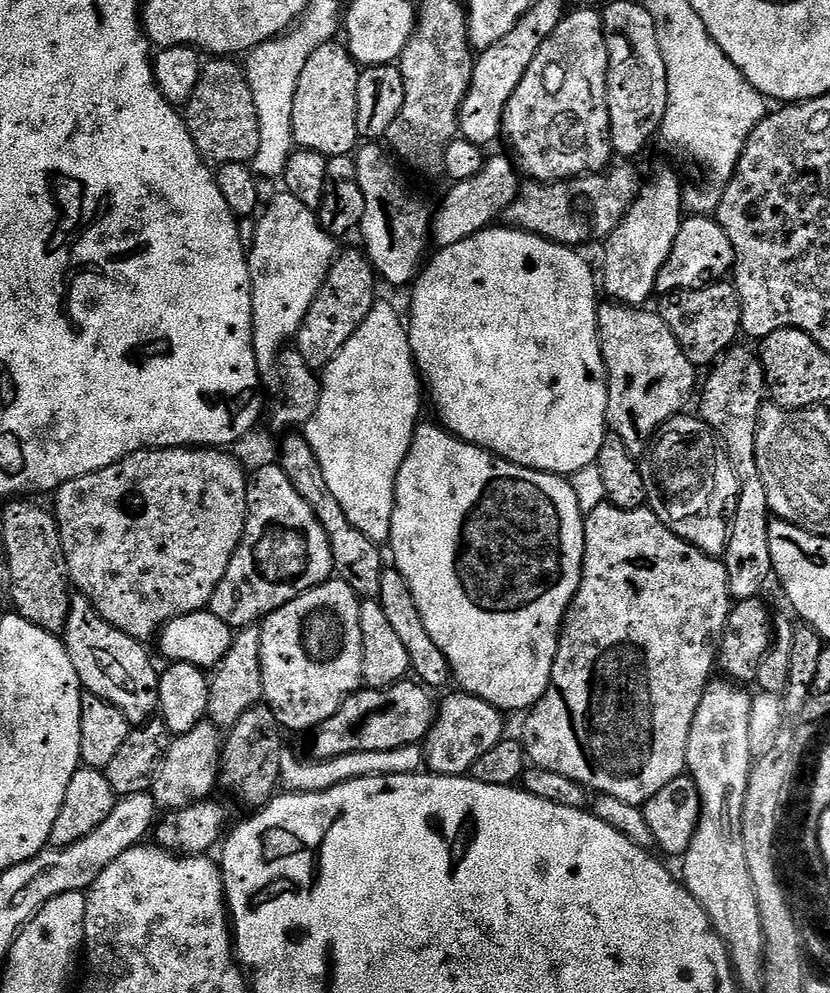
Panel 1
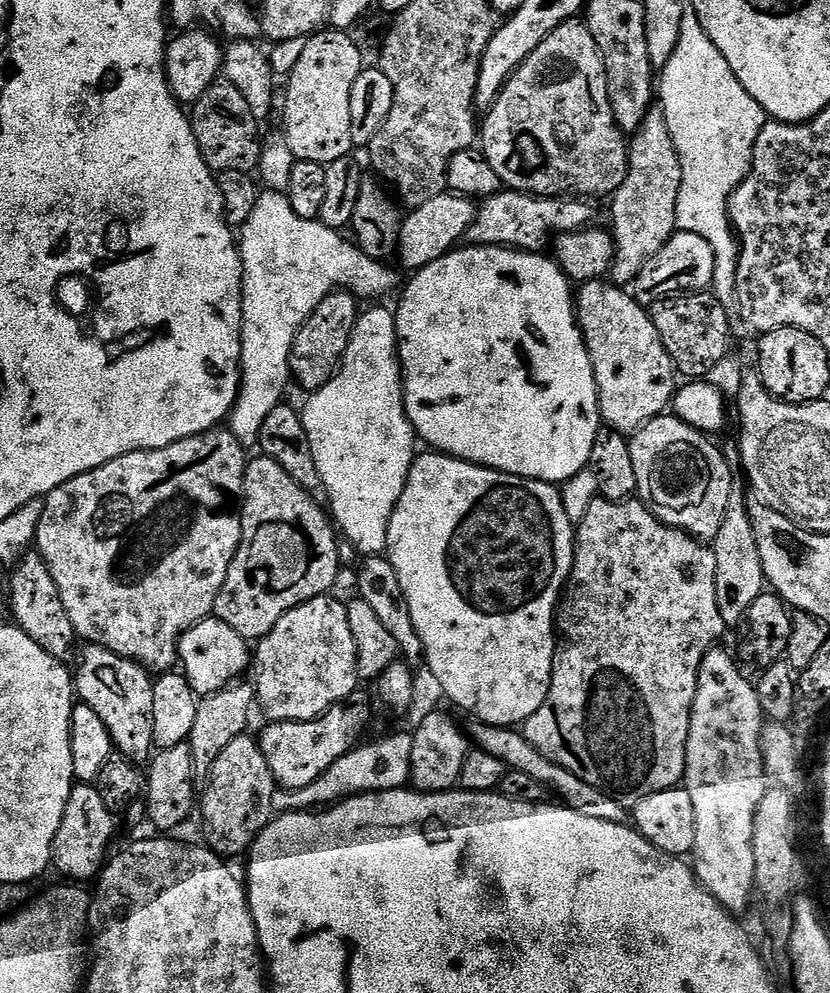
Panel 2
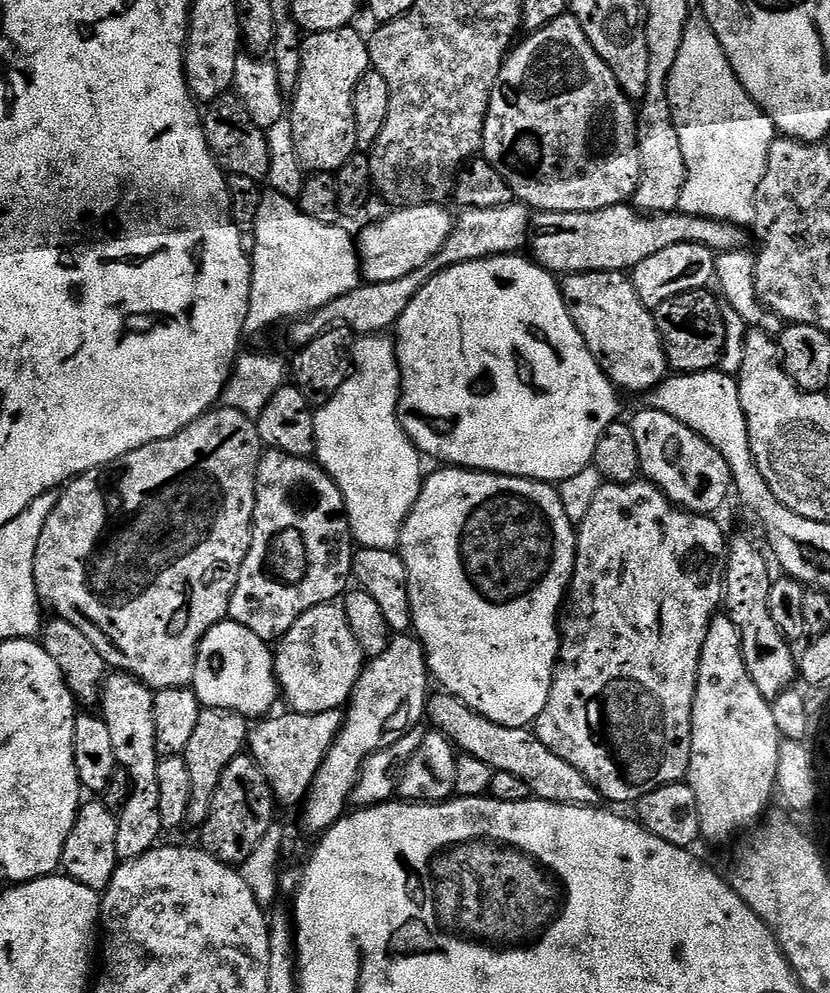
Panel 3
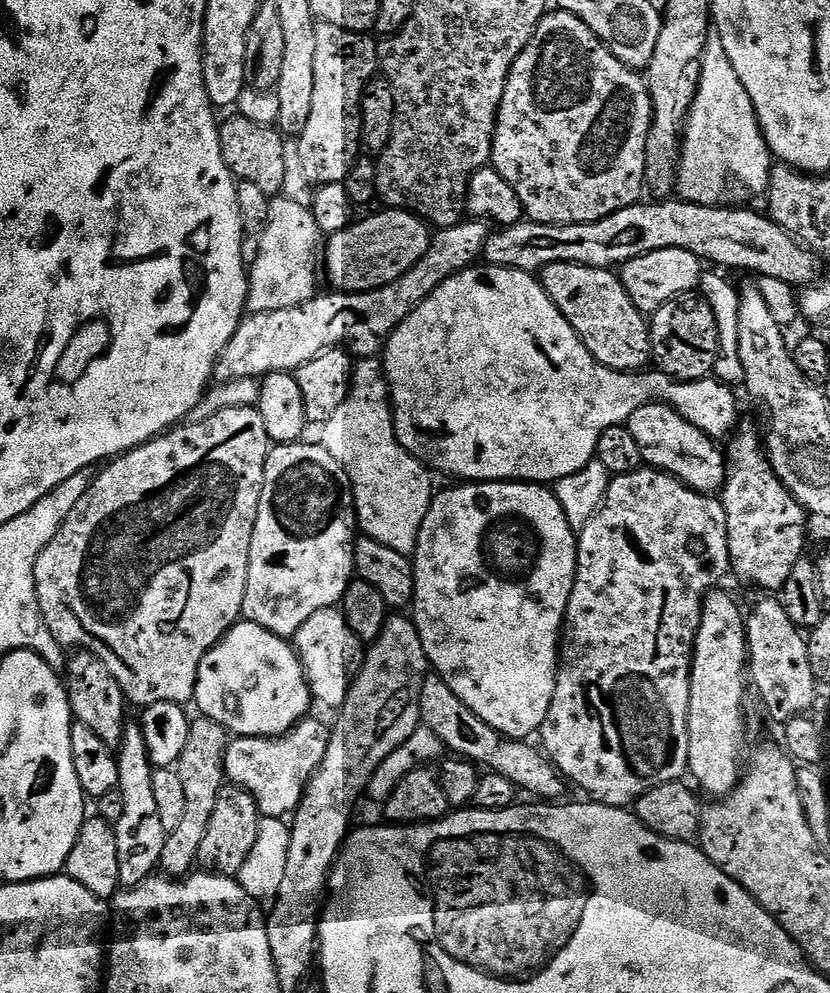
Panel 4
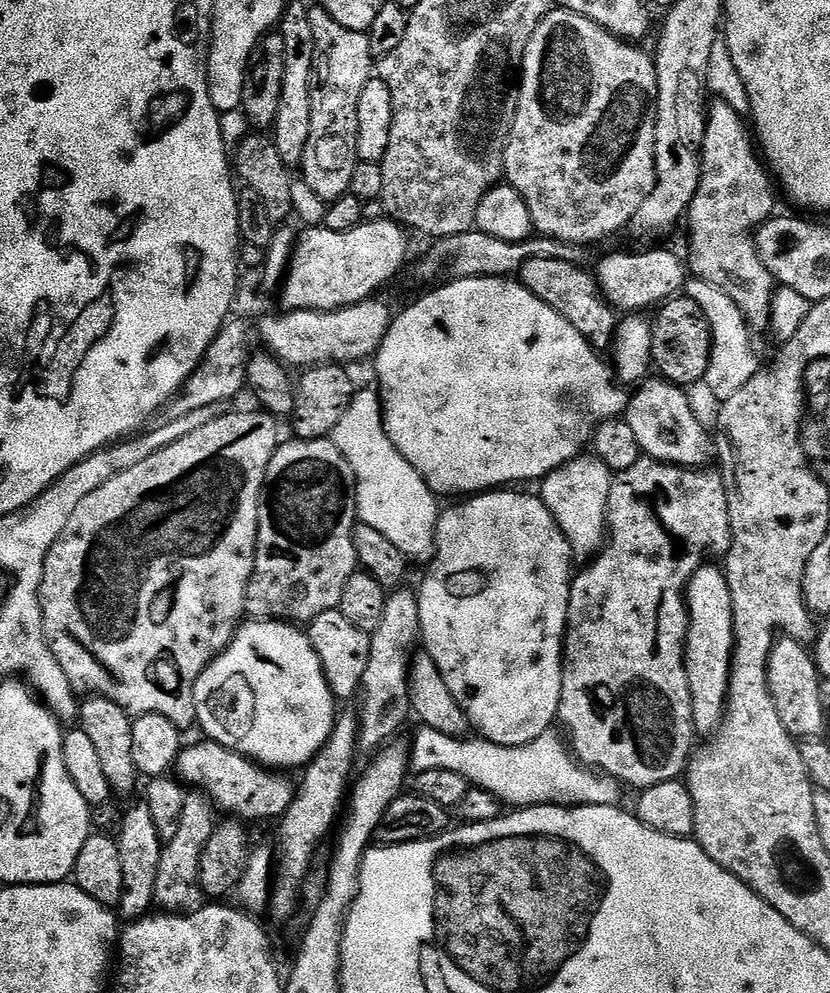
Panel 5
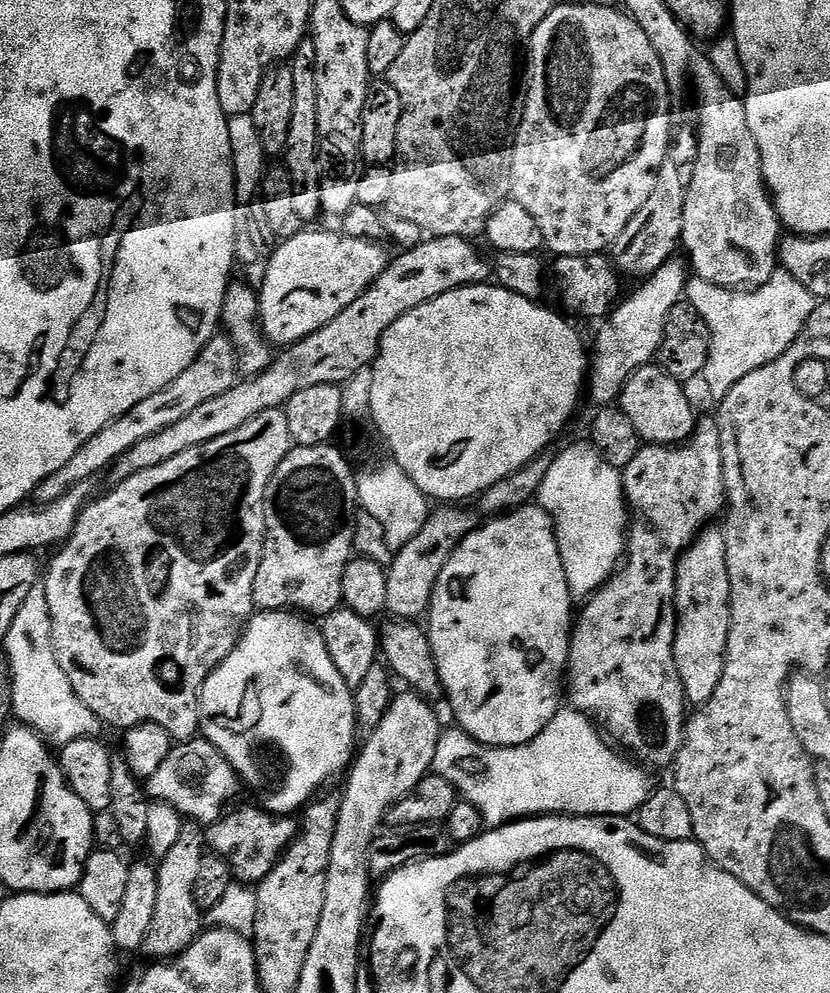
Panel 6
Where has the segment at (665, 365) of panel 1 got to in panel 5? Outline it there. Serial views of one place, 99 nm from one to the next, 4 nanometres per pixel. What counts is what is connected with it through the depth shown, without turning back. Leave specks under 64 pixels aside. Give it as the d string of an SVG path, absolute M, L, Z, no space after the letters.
M532 258L520 267L518 279L524 288L530 290L530 294L562 314L562 318L566 318L570 326L574 326L574 330L578 330L578 334L582 334L582 338L586 338L593 348L604 350L612 343L618 313L608 303L595 277L582 269L581 265L566 262L564 259Z

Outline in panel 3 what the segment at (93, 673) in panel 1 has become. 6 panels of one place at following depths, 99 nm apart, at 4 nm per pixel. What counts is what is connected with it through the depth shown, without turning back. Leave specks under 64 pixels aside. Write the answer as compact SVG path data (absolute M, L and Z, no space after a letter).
M127 670L113 671L104 681L100 708L106 726L110 726L110 738L114 742L114 758L117 765L132 779L132 793L124 809L118 813L118 854L120 860L133 860L146 854L161 843L160 835L165 831L158 814L158 766L161 757L156 752L154 734L154 692Z

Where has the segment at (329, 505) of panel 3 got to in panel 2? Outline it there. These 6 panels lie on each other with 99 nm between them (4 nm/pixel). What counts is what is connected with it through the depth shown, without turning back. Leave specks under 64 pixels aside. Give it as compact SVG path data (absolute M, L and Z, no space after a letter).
M260 454L257 460L249 459L244 470L244 494L240 508L240 545L230 562L226 582L216 599L215 619L226 622L238 634L249 642L259 642L294 606L310 602L314 598L333 591L336 579L340 576L342 561L340 558L341 541L329 513L316 505L317 497L308 492L278 462Z

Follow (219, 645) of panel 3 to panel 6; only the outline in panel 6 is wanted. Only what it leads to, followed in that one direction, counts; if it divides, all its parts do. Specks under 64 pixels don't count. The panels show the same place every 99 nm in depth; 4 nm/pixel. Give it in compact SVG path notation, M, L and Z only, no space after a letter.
M292 610L282 612L261 611L259 614L253 615L252 619L248 621L240 640L236 643L236 649L209 674L200 691L200 732L203 739L211 742L226 758L226 762L230 762L230 766L234 766L234 770L239 774L241 781L247 787L249 784L256 791L256 796L260 799L257 800L259 807L266 812L273 812L275 816L292 816L299 813L321 791L319 788L331 776L338 775L340 771L341 775L351 765L354 753L358 748L358 740L356 744L358 725L356 722L354 690L345 682L342 674L338 674L338 666L334 666L334 658L330 658L330 650L326 650L323 631L317 625L315 628L314 625L307 624L307 622L312 623L305 619L303 615Z

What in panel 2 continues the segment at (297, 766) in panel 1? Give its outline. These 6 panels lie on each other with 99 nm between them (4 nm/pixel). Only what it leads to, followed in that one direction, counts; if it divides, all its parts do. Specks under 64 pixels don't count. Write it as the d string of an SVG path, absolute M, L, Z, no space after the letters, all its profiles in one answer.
M406 731L397 736L388 736L385 740L376 740L373 744L361 743L352 749L330 770L326 770L314 782L301 788L286 788L278 790L272 799L273 813L301 812L316 810L321 806L331 806L347 797L357 796L363 792L385 792L388 789L403 788L409 783L412 774L412 737Z

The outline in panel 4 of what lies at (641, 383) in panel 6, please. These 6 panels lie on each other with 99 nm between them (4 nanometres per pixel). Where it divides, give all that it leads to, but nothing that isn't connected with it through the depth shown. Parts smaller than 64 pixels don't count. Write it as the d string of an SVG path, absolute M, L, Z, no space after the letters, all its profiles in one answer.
M657 402L642 406L642 410L634 410L626 426L638 441L645 465L668 472L696 492L716 494L723 489L725 453L716 449L719 448L717 441L711 440L702 430L690 426L690 422L686 422L686 418L675 412L669 404Z

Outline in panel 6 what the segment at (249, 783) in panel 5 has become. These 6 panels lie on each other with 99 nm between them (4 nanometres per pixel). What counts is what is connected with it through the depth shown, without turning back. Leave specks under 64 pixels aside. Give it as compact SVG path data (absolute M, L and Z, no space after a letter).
M203 738L177 743L170 754L166 754L166 762L162 762L146 782L146 791L152 800L174 806L181 816L201 826L221 820L229 807L228 800L234 799L240 788L242 781L234 766L230 766L221 752Z

